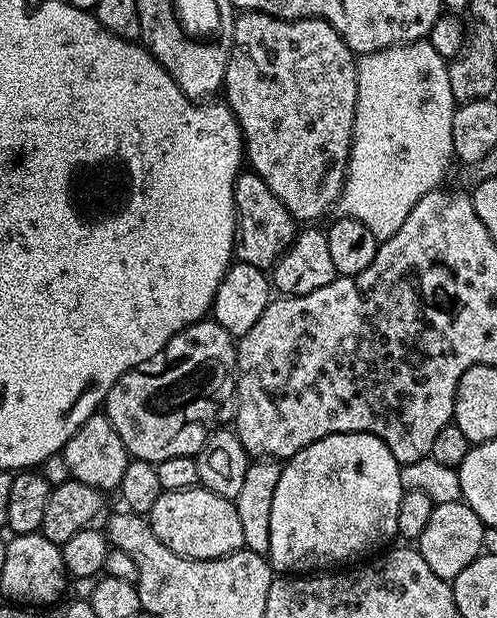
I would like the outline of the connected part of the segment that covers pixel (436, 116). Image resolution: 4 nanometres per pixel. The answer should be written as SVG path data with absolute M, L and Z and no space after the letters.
M429 39L417 40L411 44L400 44L397 48L385 48L379 52L368 52L359 55L356 60L358 66L358 97L354 107L354 138L350 141L350 165L346 167L346 181L342 187L342 193L338 196L337 211L348 218L356 218L356 222L364 222L368 230L379 242L392 238L400 226L404 226L404 218L412 214L412 206L424 198L424 194L433 192L443 183L446 171L450 168L450 160L455 159L454 147L452 146L452 118L456 101L452 94L452 85L448 83L448 70L450 65L447 57L436 54Z

